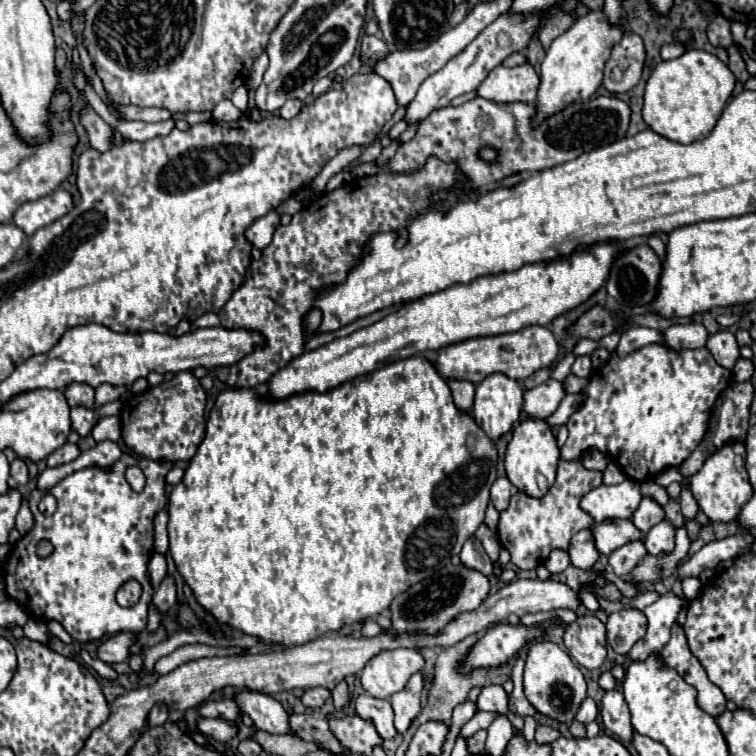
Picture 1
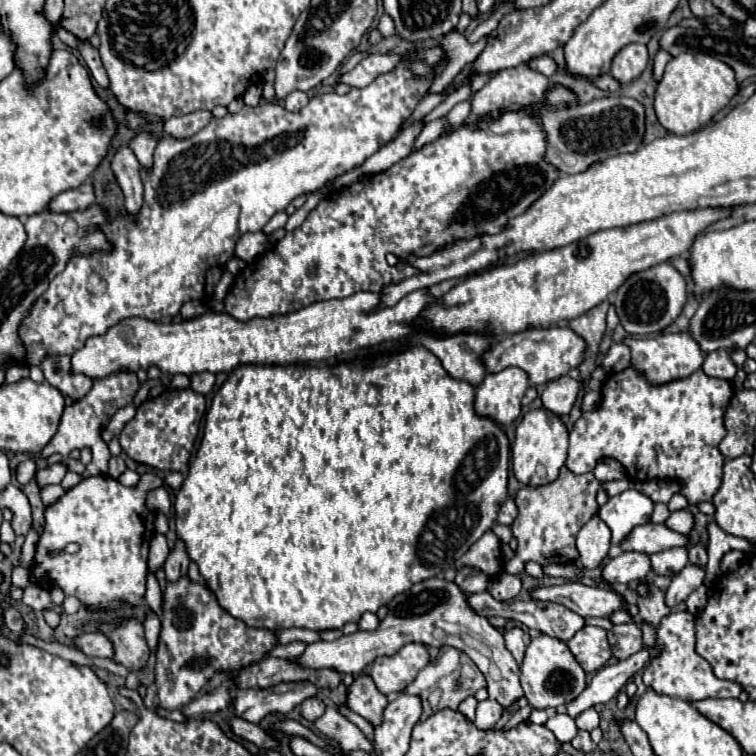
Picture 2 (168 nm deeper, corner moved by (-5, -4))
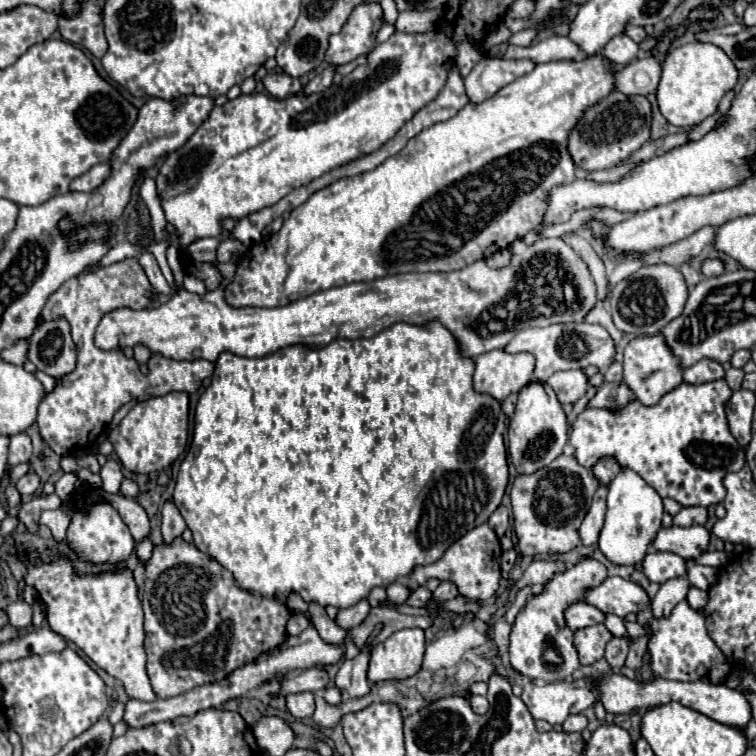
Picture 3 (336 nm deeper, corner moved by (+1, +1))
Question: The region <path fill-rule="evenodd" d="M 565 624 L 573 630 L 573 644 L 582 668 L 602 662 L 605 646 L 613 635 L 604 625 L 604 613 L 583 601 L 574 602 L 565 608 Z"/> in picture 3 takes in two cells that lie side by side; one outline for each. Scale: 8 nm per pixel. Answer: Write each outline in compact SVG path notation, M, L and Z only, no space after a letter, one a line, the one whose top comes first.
M583 601L569 604L565 608L564 616L566 626L573 631L586 628L587 626L595 626L603 623L605 620L604 613Z
M604 623L595 626L587 626L573 631L573 644L577 650L580 665L582 668L602 662L605 656L605 646L613 638Z

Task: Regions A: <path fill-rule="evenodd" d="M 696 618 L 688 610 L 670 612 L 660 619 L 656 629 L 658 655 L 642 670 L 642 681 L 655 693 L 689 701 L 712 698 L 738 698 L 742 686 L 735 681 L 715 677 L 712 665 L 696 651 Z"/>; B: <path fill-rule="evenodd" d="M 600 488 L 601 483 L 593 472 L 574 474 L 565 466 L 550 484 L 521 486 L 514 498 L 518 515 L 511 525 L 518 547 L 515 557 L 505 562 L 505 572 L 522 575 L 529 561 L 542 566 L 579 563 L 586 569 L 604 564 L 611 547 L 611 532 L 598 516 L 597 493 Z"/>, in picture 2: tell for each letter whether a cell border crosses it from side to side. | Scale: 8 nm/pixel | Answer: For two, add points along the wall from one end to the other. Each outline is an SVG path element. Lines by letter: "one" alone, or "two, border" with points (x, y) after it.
A: one
B: two, border (597, 515), (593, 515), (577, 531), (575, 547), (578, 551), (579, 562)

